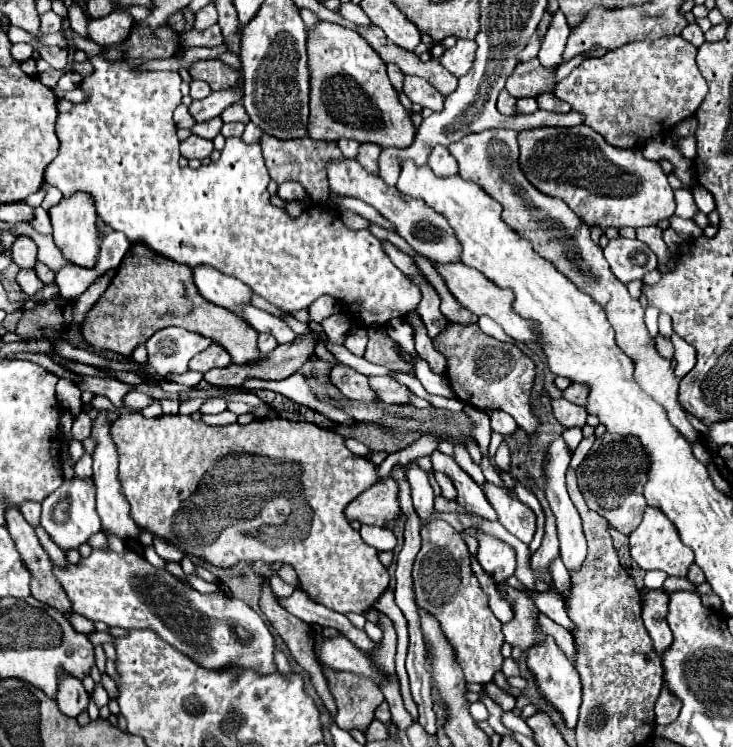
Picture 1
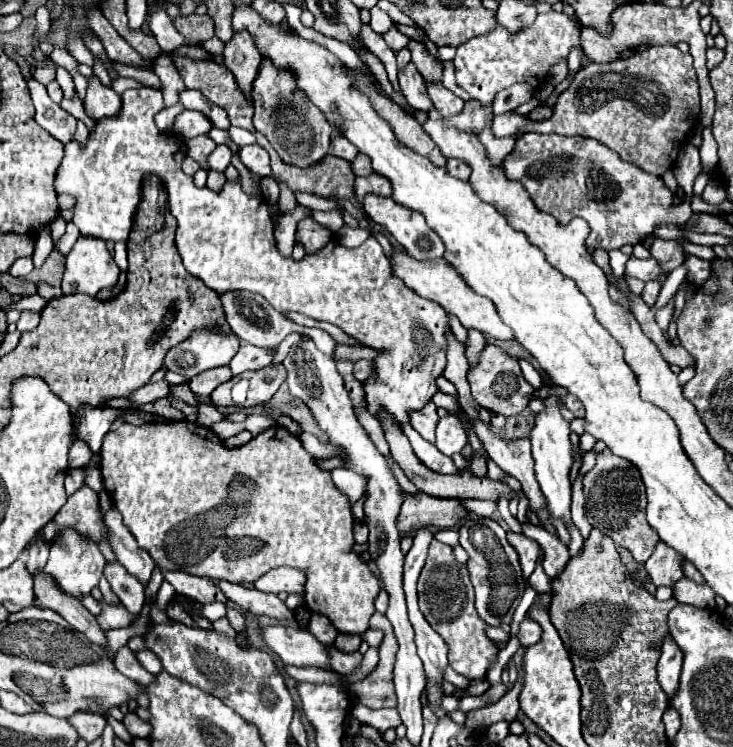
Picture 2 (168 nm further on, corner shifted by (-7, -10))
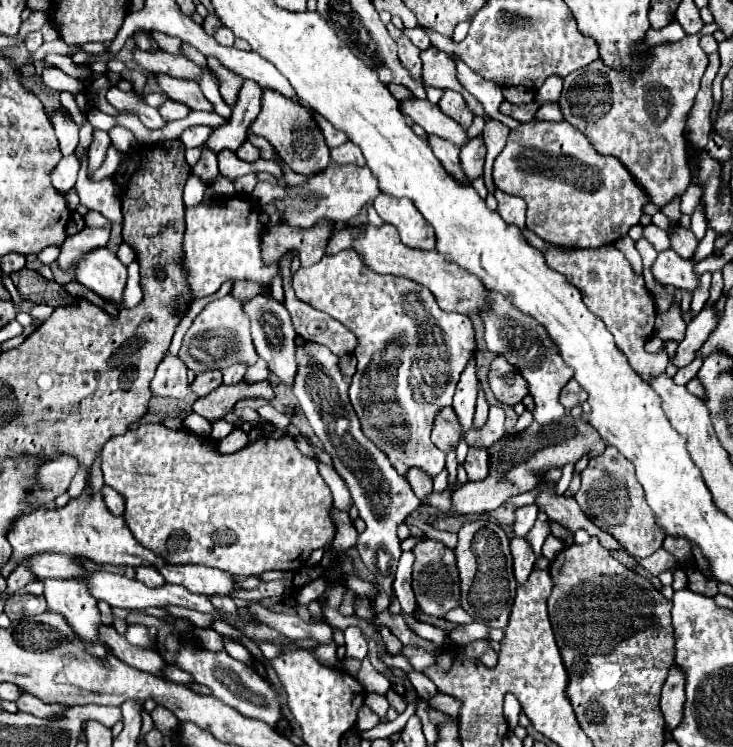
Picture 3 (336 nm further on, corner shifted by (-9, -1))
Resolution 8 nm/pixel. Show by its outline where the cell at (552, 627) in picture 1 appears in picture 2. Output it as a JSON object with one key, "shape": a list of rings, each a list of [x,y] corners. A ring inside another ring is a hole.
{"shape":[[[526,618],[524,622],[520,622],[518,640],[520,640],[522,646],[530,646],[530,644],[534,644],[534,642],[538,640],[538,636],[540,636],[540,626],[538,626],[534,620]]]}

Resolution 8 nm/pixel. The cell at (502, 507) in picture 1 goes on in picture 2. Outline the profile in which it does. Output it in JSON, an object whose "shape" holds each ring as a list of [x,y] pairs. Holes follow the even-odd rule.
{"shape":[[[514,532],[508,534],[508,542],[514,546],[514,550],[518,552],[520,556],[520,566],[522,566],[522,576],[528,578],[532,572],[534,572],[534,566],[536,566],[536,560],[538,560],[538,552],[540,552],[540,546],[526,538],[526,536],[518,536]]]}

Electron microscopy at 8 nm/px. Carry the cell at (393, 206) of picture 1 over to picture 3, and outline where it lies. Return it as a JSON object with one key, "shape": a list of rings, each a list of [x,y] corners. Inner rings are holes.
{"shape":[[[380,193],[374,199],[374,209],[378,215],[394,225],[400,233],[400,239],[408,247],[418,247],[418,249],[434,249],[436,247],[436,237],[432,233],[432,227],[420,217],[420,211],[412,205],[412,201],[400,197],[388,197],[386,193]]]}

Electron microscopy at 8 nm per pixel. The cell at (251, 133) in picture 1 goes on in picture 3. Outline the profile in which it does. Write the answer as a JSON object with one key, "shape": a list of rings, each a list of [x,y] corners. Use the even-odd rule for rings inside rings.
{"shape":[[[244,141],[244,145],[240,145],[240,149],[236,151],[236,155],[242,159],[242,161],[248,161],[248,163],[254,163],[260,159],[260,149],[256,145],[252,145],[250,141]]]}

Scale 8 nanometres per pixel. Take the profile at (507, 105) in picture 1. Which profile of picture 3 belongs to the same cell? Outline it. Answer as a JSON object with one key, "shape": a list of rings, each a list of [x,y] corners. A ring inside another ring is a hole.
{"shape":[[[686,35],[686,37],[684,37],[682,41],[678,41],[678,43],[660,43],[660,45],[652,47],[650,51],[640,53],[638,61],[644,63],[644,69],[642,69],[642,71],[626,71],[626,69],[624,69],[624,71],[616,71],[616,69],[606,67],[600,59],[592,61],[588,67],[578,69],[578,71],[574,71],[572,75],[568,75],[568,77],[564,79],[564,89],[562,89],[562,95],[560,95],[560,101],[558,101],[558,103],[560,103],[560,109],[562,109],[564,121],[568,121],[570,125],[578,127],[578,129],[588,137],[588,141],[594,145],[594,149],[596,149],[598,153],[602,153],[602,155],[614,155],[616,159],[620,159],[622,165],[624,165],[624,167],[632,173],[632,177],[640,183],[640,187],[650,195],[652,203],[664,207],[666,203],[672,201],[674,195],[682,195],[682,193],[686,191],[686,187],[690,185],[690,181],[692,181],[690,167],[688,167],[688,149],[686,149],[686,139],[684,139],[684,123],[686,123],[686,117],[688,117],[688,113],[690,113],[690,109],[692,109],[692,105],[694,105],[694,97],[696,97],[698,89],[700,89],[700,79],[702,79],[704,69],[706,69],[706,65],[708,65],[708,57],[706,57],[706,53],[704,53],[702,47],[700,47],[700,35]]]}

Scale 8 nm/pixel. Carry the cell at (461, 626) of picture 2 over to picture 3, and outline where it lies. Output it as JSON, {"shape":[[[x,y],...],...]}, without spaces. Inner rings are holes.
{"shape":[[[436,539],[420,541],[414,549],[416,561],[412,571],[412,589],[422,613],[444,619],[452,609],[460,607],[460,575],[456,569],[456,555]]]}

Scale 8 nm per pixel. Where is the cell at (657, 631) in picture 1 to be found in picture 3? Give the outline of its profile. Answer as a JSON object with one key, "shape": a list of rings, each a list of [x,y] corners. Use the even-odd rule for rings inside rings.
{"shape":[[[672,665],[664,687],[662,687],[662,701],[660,709],[666,719],[666,729],[674,729],[682,721],[682,707],[684,707],[684,673]]]}

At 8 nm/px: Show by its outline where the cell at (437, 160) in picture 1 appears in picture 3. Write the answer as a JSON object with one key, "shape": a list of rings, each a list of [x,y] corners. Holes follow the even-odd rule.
{"shape":[[[472,139],[470,143],[466,143],[466,145],[462,147],[462,151],[460,151],[460,165],[462,165],[464,175],[466,175],[470,181],[482,175],[484,155],[486,155],[486,147],[484,147],[478,139]]]}

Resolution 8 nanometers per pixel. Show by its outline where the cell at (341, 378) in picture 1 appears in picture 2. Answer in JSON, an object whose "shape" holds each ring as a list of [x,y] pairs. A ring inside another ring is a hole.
{"shape":[[[386,426],[384,432],[386,432],[386,440],[390,444],[390,450],[392,450],[392,456],[394,456],[396,464],[404,470],[404,474],[410,478],[410,482],[414,482],[416,488],[420,492],[428,494],[428,496],[436,498],[460,498],[460,500],[466,500],[466,498],[480,498],[480,500],[500,500],[500,498],[512,500],[512,498],[518,498],[518,494],[508,484],[496,482],[496,480],[490,480],[490,478],[476,478],[476,476],[472,476],[466,470],[460,470],[458,474],[450,474],[450,476],[434,474],[432,470],[426,470],[426,466],[422,466],[422,462],[418,462],[418,458],[410,450],[410,442],[406,442],[406,436],[398,430],[398,426]]]}

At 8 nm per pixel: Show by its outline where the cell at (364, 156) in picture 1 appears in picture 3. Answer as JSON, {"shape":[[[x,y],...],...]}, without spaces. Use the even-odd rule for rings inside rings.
{"shape":[[[344,143],[330,151],[330,157],[334,163],[352,163],[352,165],[366,165],[362,151],[354,143]]]}

